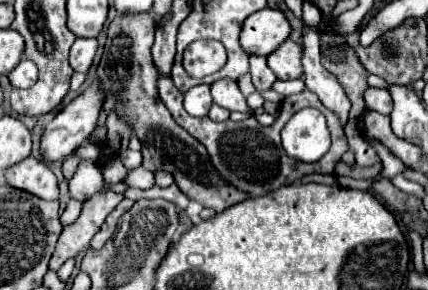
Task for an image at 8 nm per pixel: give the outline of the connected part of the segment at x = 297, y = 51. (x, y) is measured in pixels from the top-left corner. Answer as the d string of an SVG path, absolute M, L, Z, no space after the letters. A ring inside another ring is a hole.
M285 41L279 45L269 57L267 63L271 71L277 75L277 79L287 81L287 79L299 79L303 75L301 67L301 45L293 41Z

